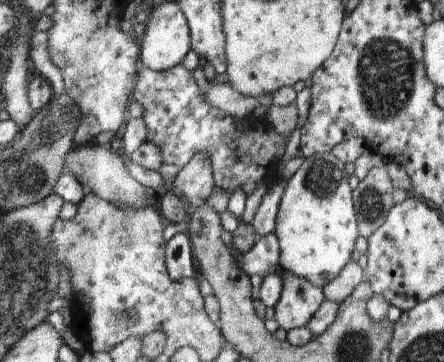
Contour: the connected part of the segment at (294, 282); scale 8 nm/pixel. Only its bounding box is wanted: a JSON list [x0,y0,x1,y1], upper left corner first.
[274,274,324,331]

